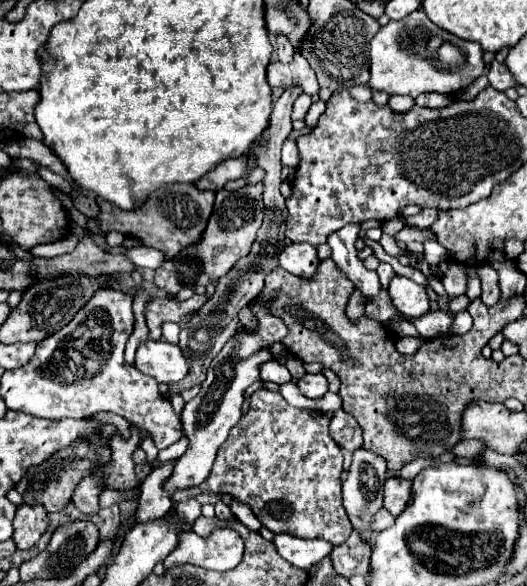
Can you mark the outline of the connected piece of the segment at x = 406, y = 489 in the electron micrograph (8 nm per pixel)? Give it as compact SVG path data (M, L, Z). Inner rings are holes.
M389 478L383 490L383 508L387 508L393 516L399 516L411 496L411 480Z

